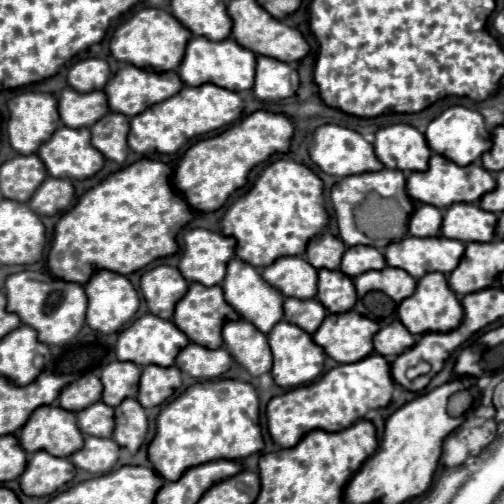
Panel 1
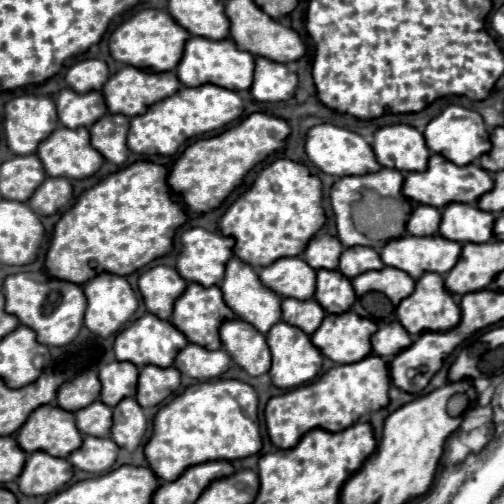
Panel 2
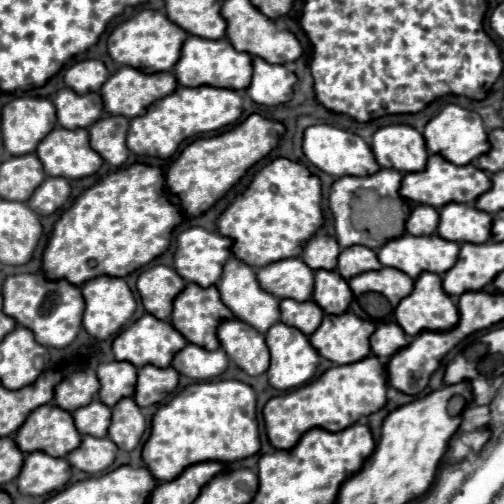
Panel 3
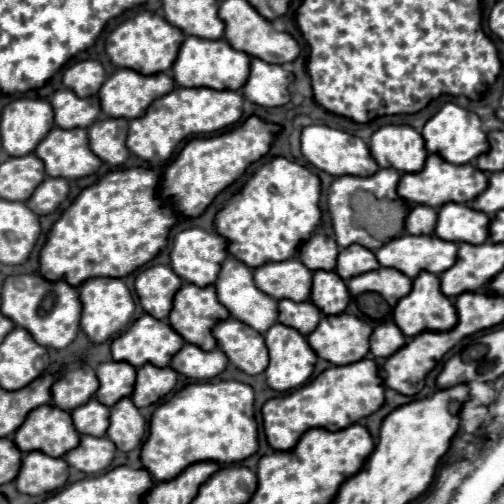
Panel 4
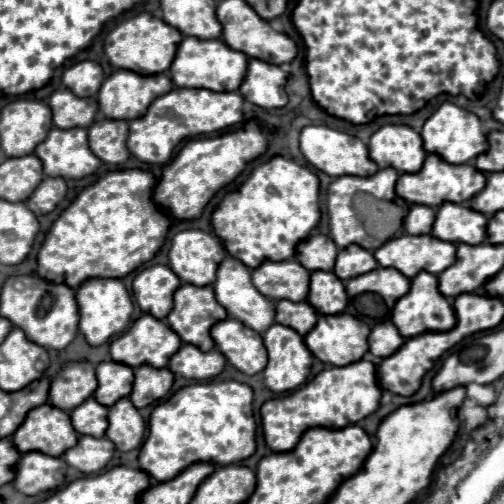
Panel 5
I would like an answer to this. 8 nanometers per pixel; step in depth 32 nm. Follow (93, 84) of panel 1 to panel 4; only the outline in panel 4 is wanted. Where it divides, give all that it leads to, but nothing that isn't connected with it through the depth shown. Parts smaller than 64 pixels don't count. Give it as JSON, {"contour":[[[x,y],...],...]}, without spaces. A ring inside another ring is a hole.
{"contour":[[[82,60],[64,72],[64,86],[74,90],[76,96],[98,94],[104,80],[104,66],[96,60]]]}

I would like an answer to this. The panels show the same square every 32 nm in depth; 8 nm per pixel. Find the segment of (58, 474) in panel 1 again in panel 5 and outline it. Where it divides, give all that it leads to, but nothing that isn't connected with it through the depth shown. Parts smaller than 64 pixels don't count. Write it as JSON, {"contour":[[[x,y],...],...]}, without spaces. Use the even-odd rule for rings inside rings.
{"contour":[[[28,452],[18,460],[14,486],[28,496],[56,490],[64,484],[68,464],[62,458],[44,456],[42,452]]]}

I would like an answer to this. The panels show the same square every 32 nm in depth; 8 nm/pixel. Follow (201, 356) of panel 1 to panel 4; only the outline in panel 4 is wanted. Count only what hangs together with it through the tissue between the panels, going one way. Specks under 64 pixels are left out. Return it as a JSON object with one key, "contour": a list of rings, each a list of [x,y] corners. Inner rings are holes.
{"contour":[[[184,344],[184,348],[172,358],[170,368],[194,380],[210,380],[218,376],[226,368],[226,364],[228,358],[220,348],[206,352],[194,344]]]}

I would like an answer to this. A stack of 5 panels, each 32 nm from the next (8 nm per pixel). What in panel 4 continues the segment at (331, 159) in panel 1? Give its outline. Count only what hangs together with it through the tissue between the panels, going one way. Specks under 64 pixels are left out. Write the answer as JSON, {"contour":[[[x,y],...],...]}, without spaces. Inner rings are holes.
{"contour":[[[314,124],[304,128],[302,132],[302,154],[310,164],[314,164],[318,170],[324,170],[330,176],[372,176],[378,170],[376,160],[372,158],[368,146],[362,138],[348,134],[344,130],[336,130],[324,124]]]}

